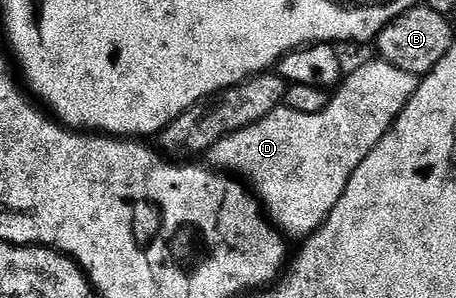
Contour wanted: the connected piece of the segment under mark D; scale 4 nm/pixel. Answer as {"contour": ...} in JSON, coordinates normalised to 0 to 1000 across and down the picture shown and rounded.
{"contour":[[[838,205],[796,211],[754,262],[748,289],[726,319],[726,349],[704,379],[651,379],[627,352],[599,366],[590,393],[572,393],[564,419],[520,433],[450,510],[461,557],[513,581],[526,604],[555,621],[555,638],[588,735],[621,779],[632,805],[662,809],[684,789],[730,715],[739,674],[757,648],[757,621],[783,581],[783,554],[818,513],[818,500],[866,416],[866,396],[897,352],[919,295],[921,268],[906,245]]]}

